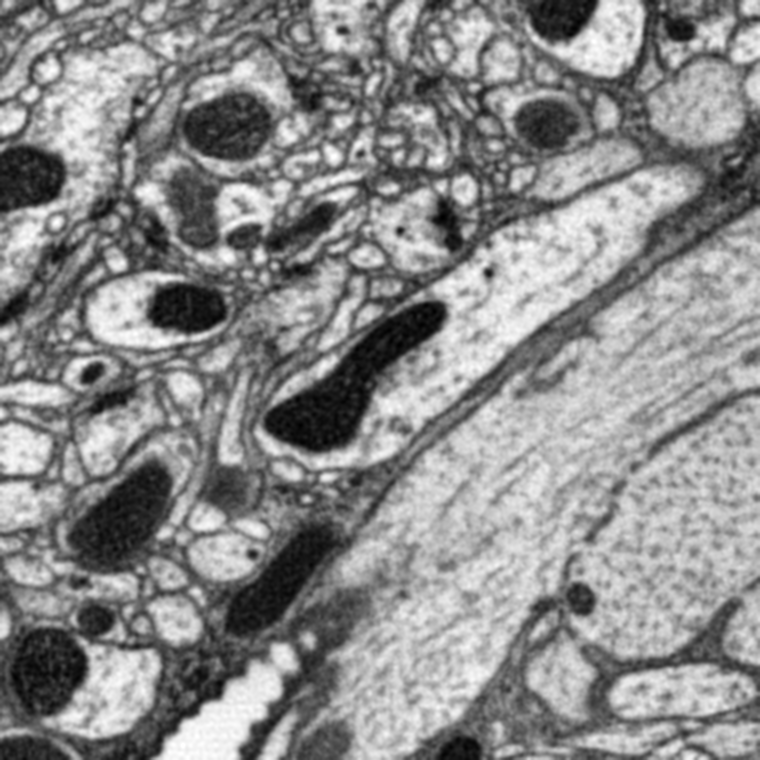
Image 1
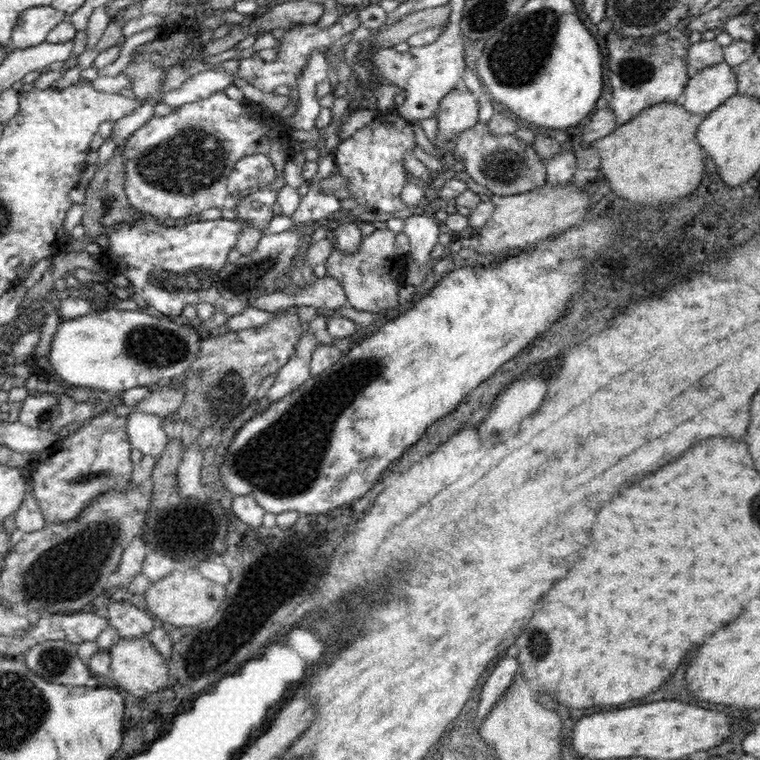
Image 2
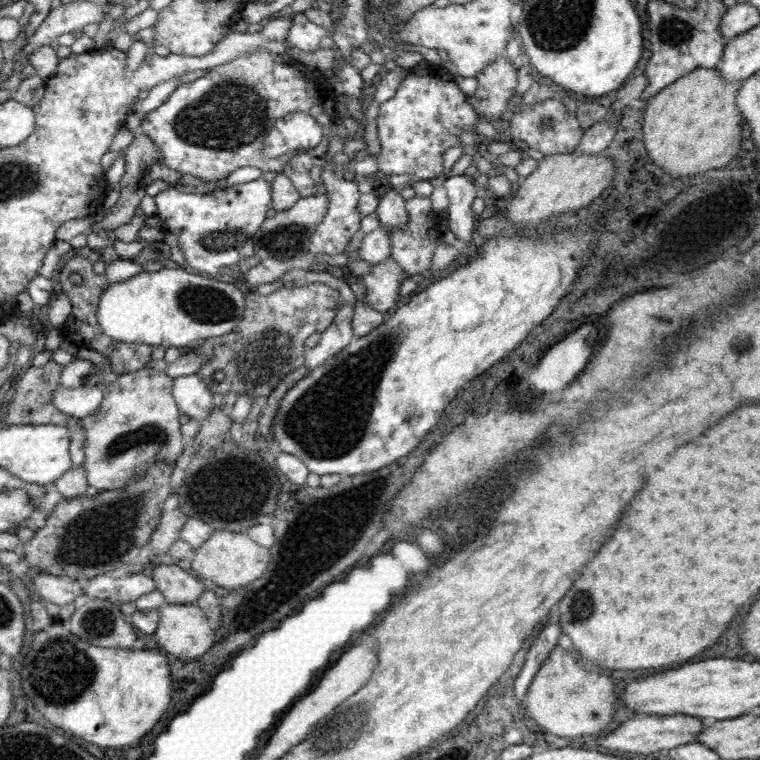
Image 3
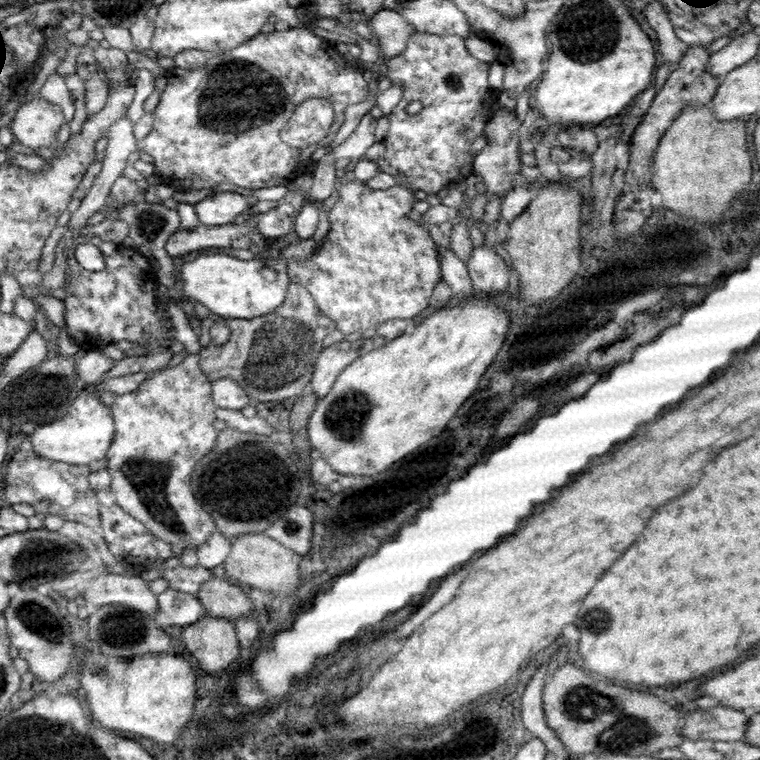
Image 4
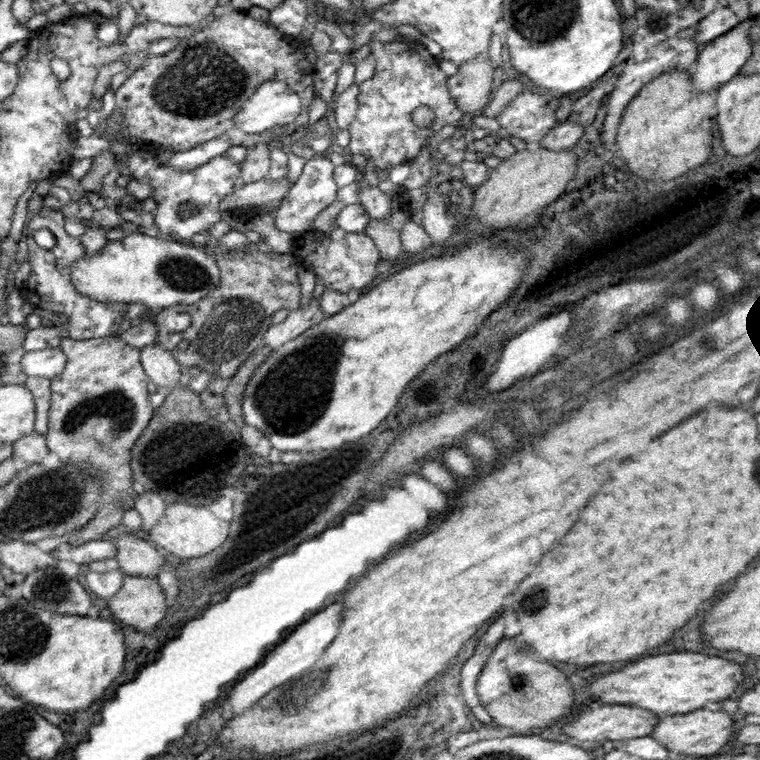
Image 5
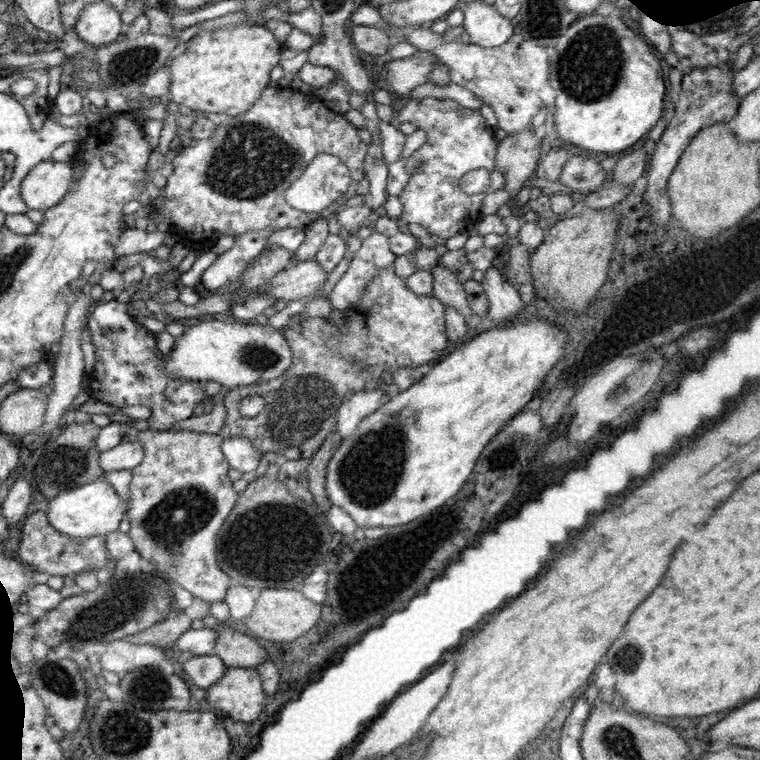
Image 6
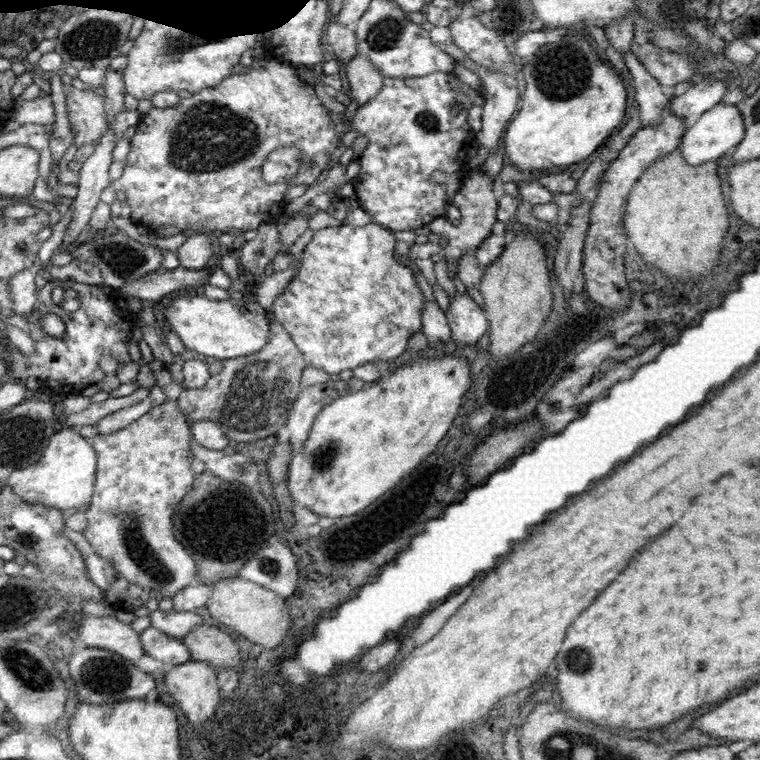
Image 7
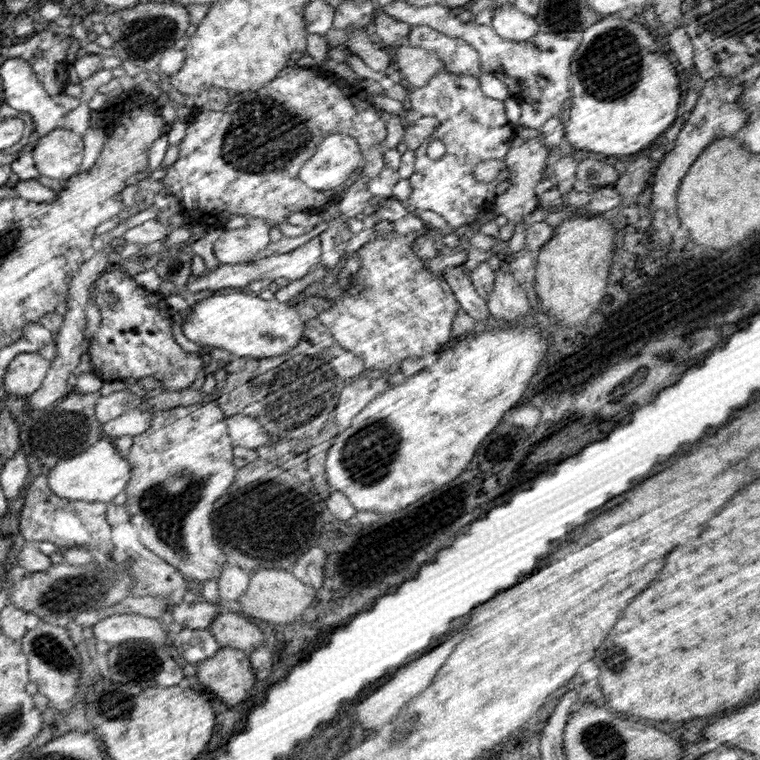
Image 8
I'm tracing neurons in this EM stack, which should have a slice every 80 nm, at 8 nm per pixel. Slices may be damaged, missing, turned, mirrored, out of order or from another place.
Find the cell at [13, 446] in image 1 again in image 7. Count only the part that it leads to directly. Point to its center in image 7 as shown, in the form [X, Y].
[65, 480]

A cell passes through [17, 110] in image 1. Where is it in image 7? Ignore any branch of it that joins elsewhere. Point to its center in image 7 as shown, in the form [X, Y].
[13, 172]

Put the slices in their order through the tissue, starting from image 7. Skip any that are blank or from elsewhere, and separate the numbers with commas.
7, 4, 8, 6, 5, 3, 2, 1

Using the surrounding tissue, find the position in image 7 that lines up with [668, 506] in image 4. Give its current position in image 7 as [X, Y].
[647, 543]

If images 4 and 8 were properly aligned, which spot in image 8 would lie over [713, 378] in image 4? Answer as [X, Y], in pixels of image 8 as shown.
[732, 419]

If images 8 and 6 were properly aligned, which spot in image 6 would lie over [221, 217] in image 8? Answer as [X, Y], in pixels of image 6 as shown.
[210, 243]

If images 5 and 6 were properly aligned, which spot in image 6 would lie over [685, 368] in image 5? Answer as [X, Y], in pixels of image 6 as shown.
[759, 409]

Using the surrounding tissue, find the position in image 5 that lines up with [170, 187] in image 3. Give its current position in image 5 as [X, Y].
[146, 153]

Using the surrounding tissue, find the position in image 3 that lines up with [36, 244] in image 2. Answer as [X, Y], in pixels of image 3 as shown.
[78, 204]

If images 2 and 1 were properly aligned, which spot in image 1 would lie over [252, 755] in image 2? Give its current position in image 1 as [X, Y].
[295, 714]

